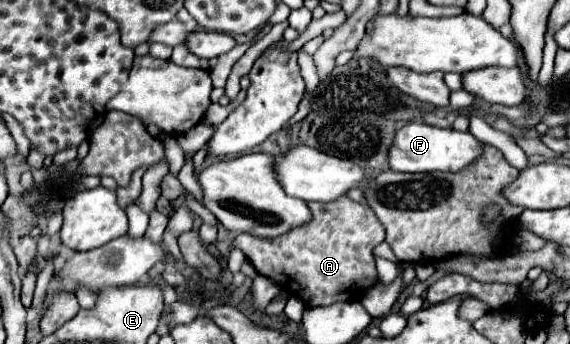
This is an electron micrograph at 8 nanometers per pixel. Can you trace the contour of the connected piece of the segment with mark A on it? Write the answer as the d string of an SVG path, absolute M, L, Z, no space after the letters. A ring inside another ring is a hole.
M339 197L329 203L307 203L311 209L311 221L295 227L279 237L273 239L261 239L249 233L241 233L235 237L233 245L239 247L247 259L253 263L253 267L265 275L277 281L283 289L289 289L295 297L299 297L307 307L319 307L319 305L331 305L335 301L361 301L361 297L377 283L377 271L375 271L375 259L373 259L373 247L379 245L385 239L385 229L379 223L379 219L373 215L373 211L367 205L355 203L347 197Z

